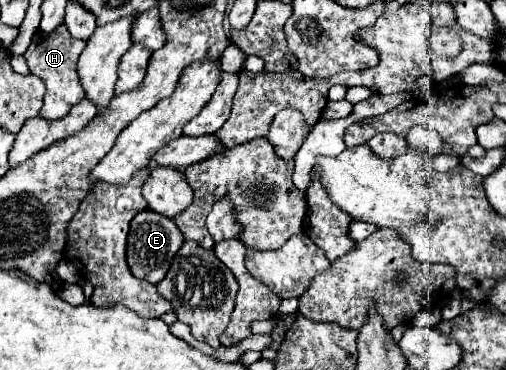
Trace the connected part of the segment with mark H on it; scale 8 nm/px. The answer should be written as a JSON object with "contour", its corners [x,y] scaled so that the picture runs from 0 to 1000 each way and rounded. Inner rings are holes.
{"contour":[[[125,65],[113,70],[97,92],[85,86],[85,81],[69,86],[69,97],[61,108],[61,124],[49,141],[49,162],[53,162],[53,178],[57,178],[61,200],[85,211],[85,222],[93,232],[85,292],[81,292],[85,319],[117,324],[117,319],[132,314],[132,297],[140,297],[140,286],[148,286],[152,276],[160,276],[168,265],[168,249],[156,227],[152,189],[148,189],[152,157],[156,157],[164,124],[168,124],[168,114],[156,114],[152,103],[140,103],[136,81]]]}

